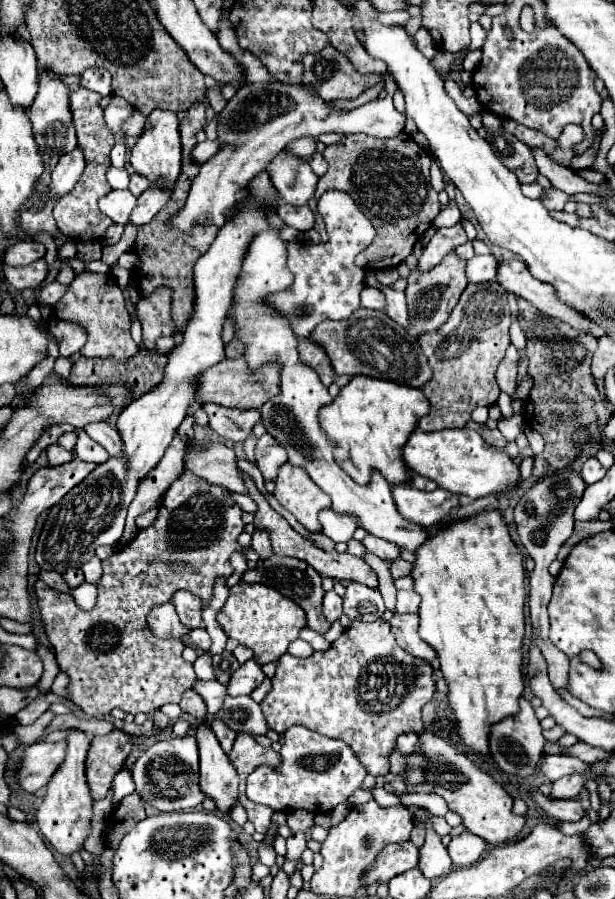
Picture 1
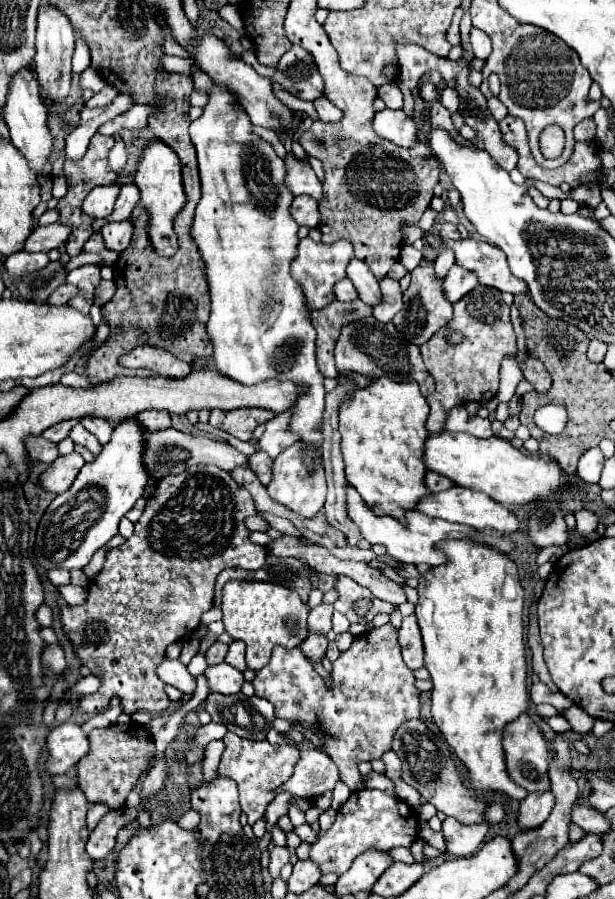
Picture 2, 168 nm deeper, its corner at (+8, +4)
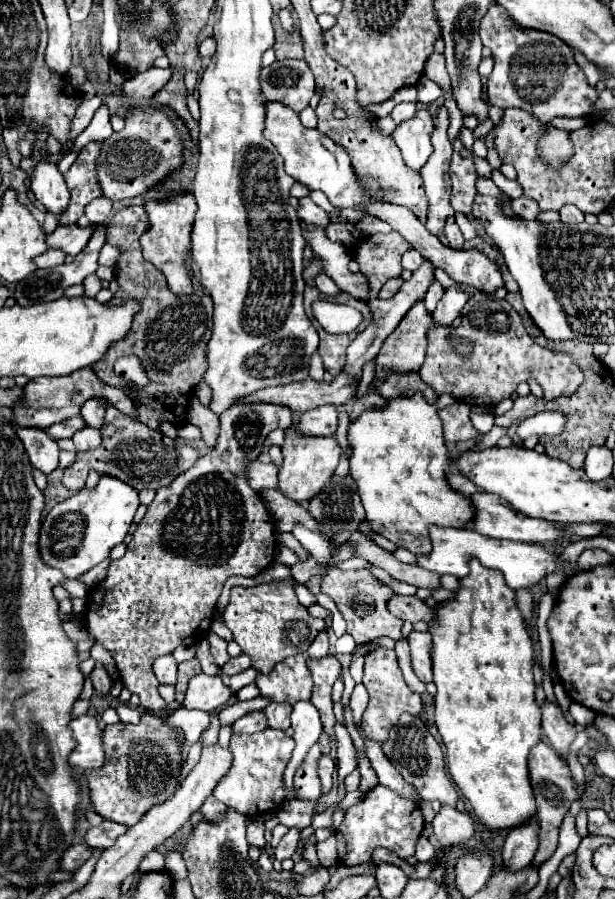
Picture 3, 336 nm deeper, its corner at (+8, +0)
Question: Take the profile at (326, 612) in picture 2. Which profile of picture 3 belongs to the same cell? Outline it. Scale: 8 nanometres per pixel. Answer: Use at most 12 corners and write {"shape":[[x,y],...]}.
{"shape":[[322,631],[310,645],[308,659],[322,659],[328,653],[328,635]]}

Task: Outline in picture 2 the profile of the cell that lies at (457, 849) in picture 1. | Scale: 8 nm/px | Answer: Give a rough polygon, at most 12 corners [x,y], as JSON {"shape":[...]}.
{"shape":[[452,817],[442,823],[446,851],[454,857],[476,853],[488,825],[466,827]]}

